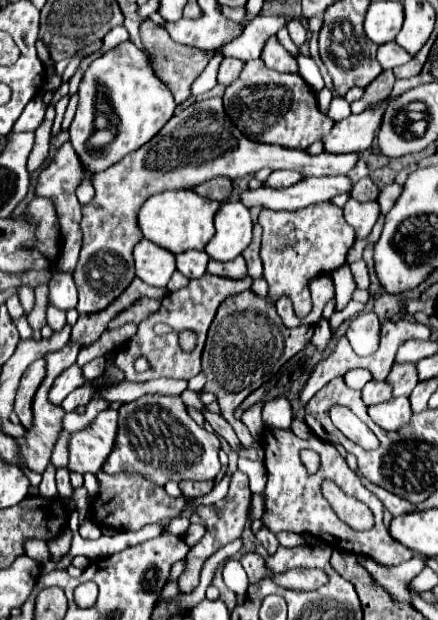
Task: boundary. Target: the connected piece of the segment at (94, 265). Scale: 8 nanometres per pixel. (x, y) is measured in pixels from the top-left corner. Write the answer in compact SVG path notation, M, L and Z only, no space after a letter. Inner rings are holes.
M222 98L194 102L180 114L172 116L166 126L142 148L128 154L104 172L92 176L96 194L92 202L82 206L80 228L84 232L84 244L80 250L78 266L74 270L74 282L80 298L76 310L84 316L108 308L110 302L118 298L136 278L132 250L142 240L138 210L150 196L164 190L196 188L198 184L216 176L228 176L236 180L262 168L300 170L304 178L348 174L354 168L356 160L358 154L322 152L314 156L306 150L286 150L274 144L252 142L230 122L222 108Z

